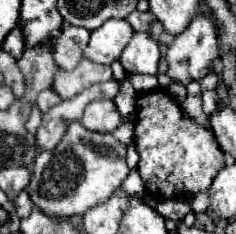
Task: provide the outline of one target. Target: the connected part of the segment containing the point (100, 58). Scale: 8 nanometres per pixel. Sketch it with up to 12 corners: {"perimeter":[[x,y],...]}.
{"perimeter":[[112,18],[90,34],[84,58],[112,64],[134,30]]}

